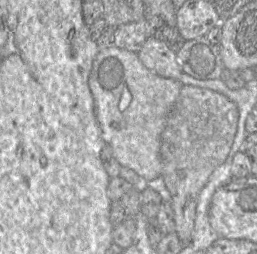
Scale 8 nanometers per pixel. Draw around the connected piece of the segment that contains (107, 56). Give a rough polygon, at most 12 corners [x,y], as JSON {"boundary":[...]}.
{"boundary":[[99,51],[89,88],[101,136],[145,180],[181,87],[136,52]]}

